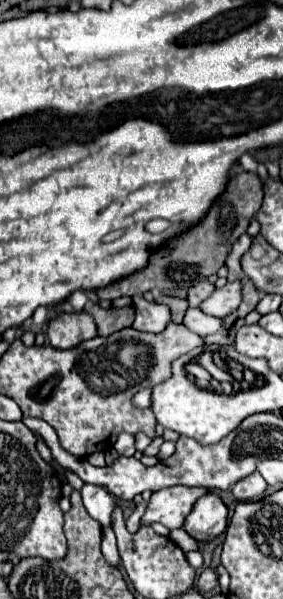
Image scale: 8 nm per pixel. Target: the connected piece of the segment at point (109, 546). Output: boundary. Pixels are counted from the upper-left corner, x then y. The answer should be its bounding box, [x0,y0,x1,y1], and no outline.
[102,528,120,566]

